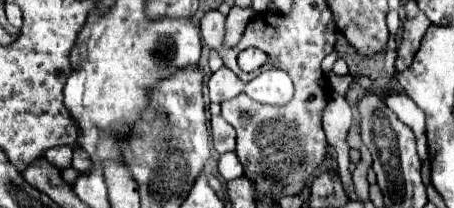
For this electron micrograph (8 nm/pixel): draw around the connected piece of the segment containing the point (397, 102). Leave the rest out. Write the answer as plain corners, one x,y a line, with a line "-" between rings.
393,95
385,99
387,107
399,117
401,123
405,123
413,133
415,133
415,141
417,141
417,155
421,159
421,163
425,163
429,158
427,137
425,137
425,115
423,111
407,97
407,95

